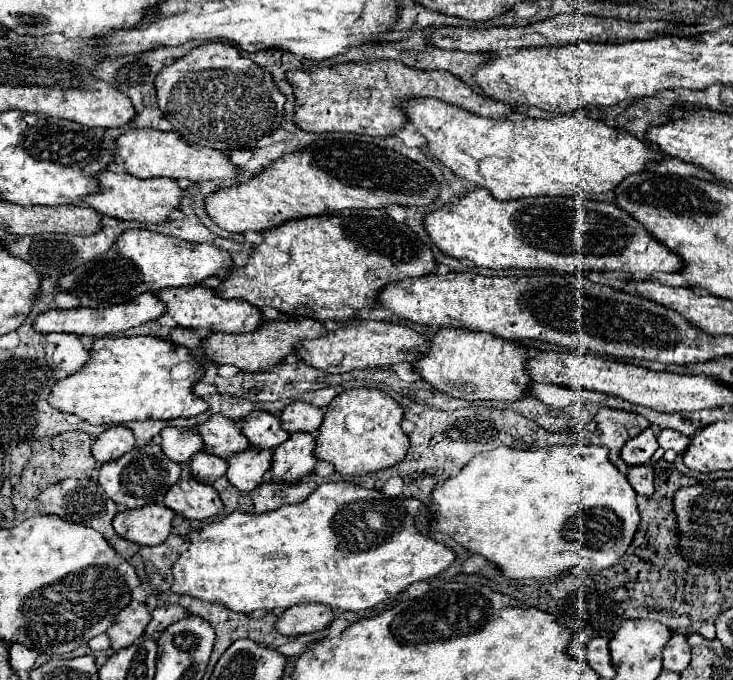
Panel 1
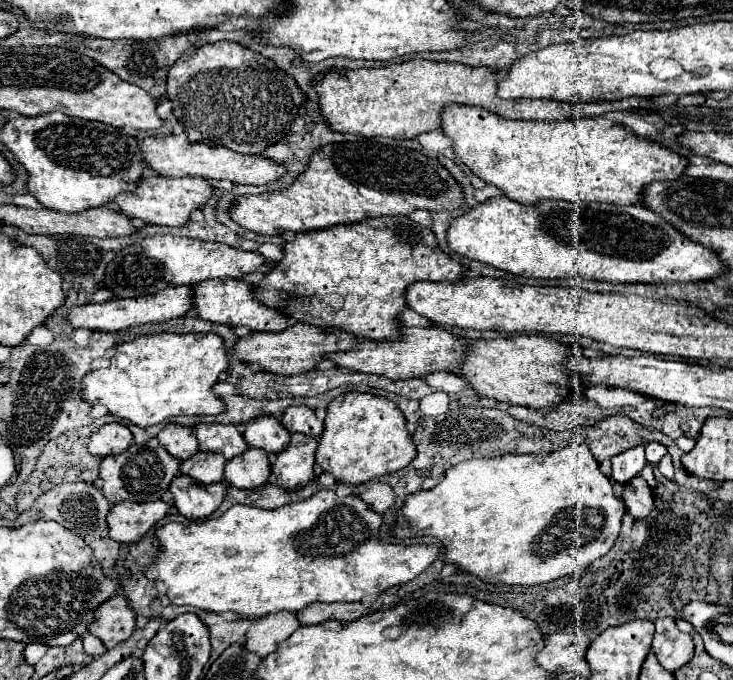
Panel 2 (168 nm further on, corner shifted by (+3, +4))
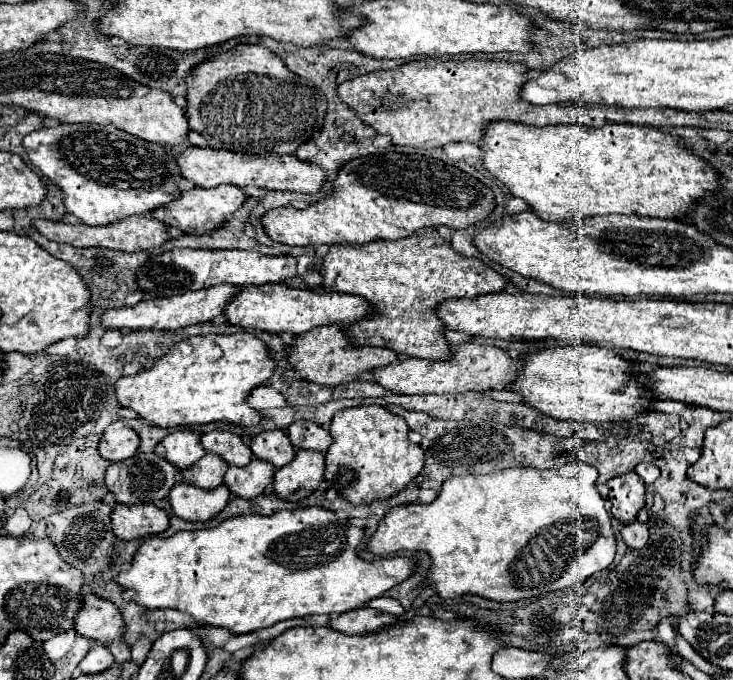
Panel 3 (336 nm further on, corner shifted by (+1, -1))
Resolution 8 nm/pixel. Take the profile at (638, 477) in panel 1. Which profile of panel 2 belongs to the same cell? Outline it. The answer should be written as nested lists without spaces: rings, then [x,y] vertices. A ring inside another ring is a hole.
[[[642,477],[632,481],[632,485],[624,487],[622,501],[626,505],[626,513],[632,515],[634,519],[644,519],[654,509],[652,493],[650,493],[650,489],[648,489],[648,485],[646,485],[646,481]]]

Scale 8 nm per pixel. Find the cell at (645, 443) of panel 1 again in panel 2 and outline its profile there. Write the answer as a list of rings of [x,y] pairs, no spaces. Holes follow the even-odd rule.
[[[638,445],[636,449],[628,449],[628,451],[612,457],[612,481],[626,485],[634,477],[638,477],[644,467],[646,467],[644,447]]]

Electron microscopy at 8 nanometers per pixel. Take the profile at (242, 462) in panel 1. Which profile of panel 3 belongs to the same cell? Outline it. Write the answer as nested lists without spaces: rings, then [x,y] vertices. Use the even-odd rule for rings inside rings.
[[[254,458],[248,466],[228,466],[228,472],[224,476],[224,484],[230,488],[234,496],[240,498],[256,498],[260,496],[268,484],[274,480],[276,468],[270,466],[266,460]]]

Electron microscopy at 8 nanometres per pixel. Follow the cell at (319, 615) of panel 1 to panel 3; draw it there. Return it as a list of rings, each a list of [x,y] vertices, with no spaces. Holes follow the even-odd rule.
[[[368,606],[328,618],[328,626],[344,634],[370,634],[380,630],[382,626],[388,626],[390,622],[396,622],[394,614],[384,614]]]

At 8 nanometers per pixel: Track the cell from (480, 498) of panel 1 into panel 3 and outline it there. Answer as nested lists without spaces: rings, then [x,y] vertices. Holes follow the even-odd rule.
[[[568,462],[566,466],[550,468],[550,470],[518,466],[518,468],[498,470],[498,472],[486,474],[486,476],[478,476],[478,474],[454,476],[442,484],[442,490],[434,502],[430,502],[430,504],[404,504],[404,506],[392,508],[384,516],[384,520],[380,522],[378,530],[372,534],[372,538],[368,542],[368,550],[372,554],[392,554],[398,550],[424,550],[424,552],[428,552],[432,556],[432,568],[428,574],[428,584],[434,586],[442,598],[476,594],[476,596],[484,596],[484,598],[498,600],[498,602],[512,602],[512,600],[520,600],[520,598],[532,598],[532,596],[542,596],[546,592],[562,590],[562,588],[568,588],[576,582],[590,578],[594,572],[606,570],[612,564],[614,554],[616,554],[616,536],[612,530],[612,518],[606,510],[604,498],[598,492],[596,478],[598,478],[598,470],[590,464],[584,464],[584,462]]]

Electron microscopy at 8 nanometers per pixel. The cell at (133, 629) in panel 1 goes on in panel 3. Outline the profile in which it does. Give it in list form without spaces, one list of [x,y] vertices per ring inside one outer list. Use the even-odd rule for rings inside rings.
[[[82,592],[82,610],[76,616],[76,632],[102,642],[118,662],[130,660],[130,646],[122,638],[126,626],[122,622],[120,610],[104,598],[94,596],[92,592]]]

